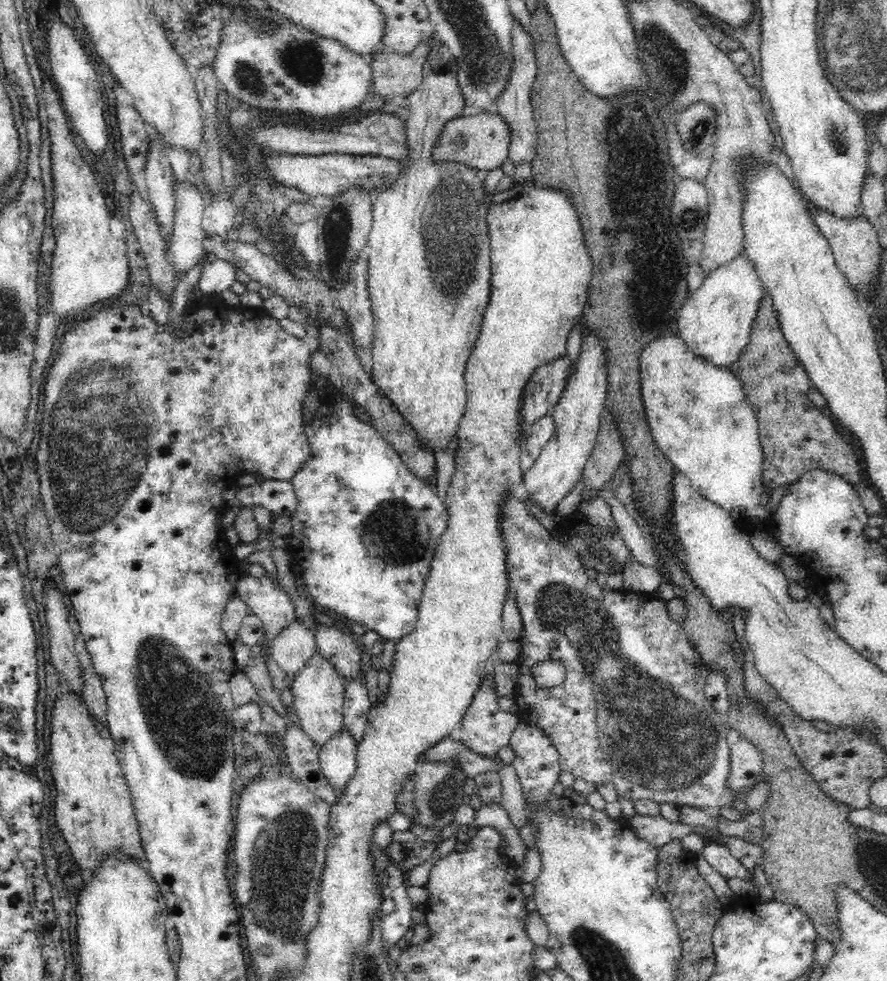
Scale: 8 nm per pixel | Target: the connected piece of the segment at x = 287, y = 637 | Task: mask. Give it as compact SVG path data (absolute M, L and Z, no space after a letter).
M298 620L276 634L271 647L274 661L290 676L296 676L309 658L317 653L315 634Z

